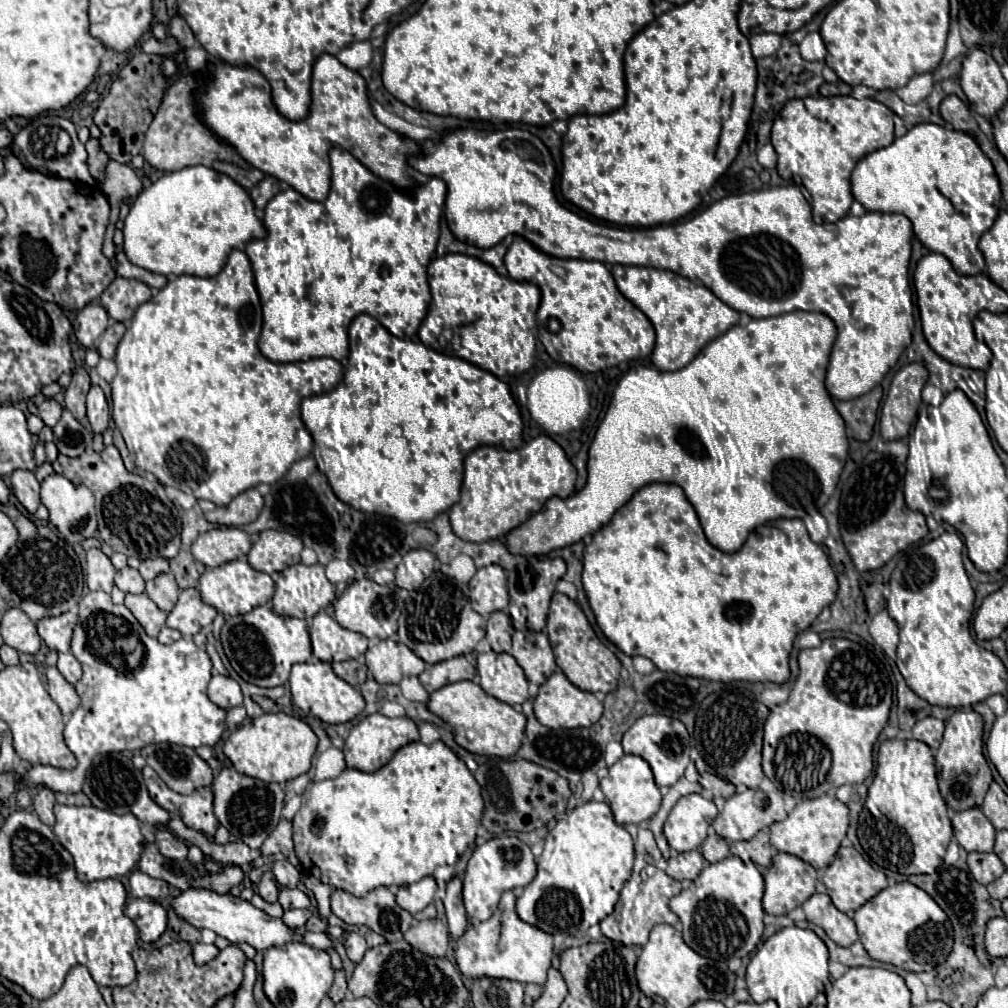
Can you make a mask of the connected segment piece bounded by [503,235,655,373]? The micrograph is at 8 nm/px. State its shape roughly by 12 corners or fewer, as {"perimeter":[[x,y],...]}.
{"perimeter":[[515,235],[511,279],[541,289],[539,341],[593,373],[653,351],[605,263]]}

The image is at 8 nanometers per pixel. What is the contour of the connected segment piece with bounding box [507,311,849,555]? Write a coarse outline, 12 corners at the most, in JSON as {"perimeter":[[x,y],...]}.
{"perimeter":[[825,313],[619,381],[545,555],[675,483],[723,553],[819,511],[849,441]]}

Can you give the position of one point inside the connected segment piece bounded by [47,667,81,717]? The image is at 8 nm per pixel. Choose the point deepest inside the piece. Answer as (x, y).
(62, 692)

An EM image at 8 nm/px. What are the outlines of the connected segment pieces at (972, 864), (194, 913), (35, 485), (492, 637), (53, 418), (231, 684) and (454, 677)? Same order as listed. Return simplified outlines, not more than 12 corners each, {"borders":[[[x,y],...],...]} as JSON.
{"borders":[[[969,853],[969,869],[987,885],[1005,873],[995,853]],[[189,889],[177,915],[257,951],[303,941],[235,895]],[[17,469],[11,475],[15,497],[29,513],[39,501],[35,473]],[[505,611],[491,613],[487,641],[493,651],[509,653],[513,625]],[[55,399],[39,405],[39,417],[45,425],[55,427],[63,407]],[[225,675],[211,677],[207,695],[231,709],[243,703],[239,683]],[[453,657],[427,669],[419,681],[427,693],[463,679],[477,669],[467,657]]]}

